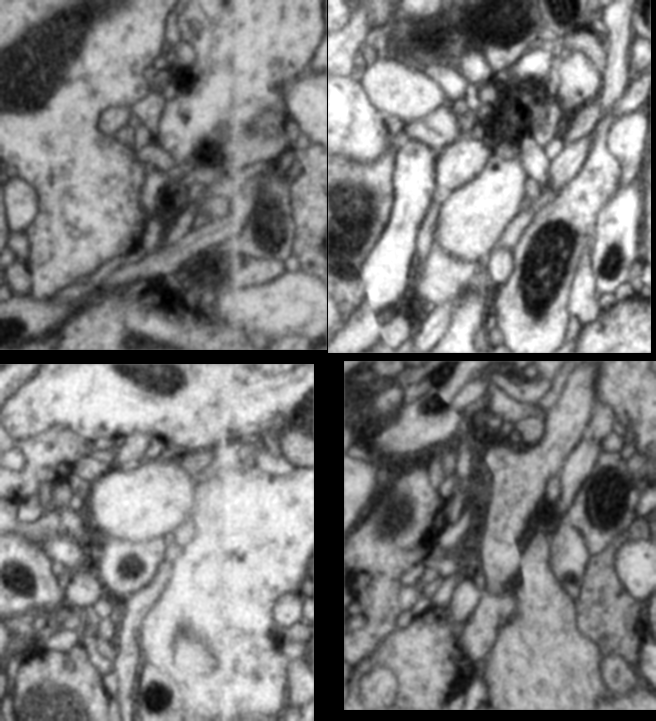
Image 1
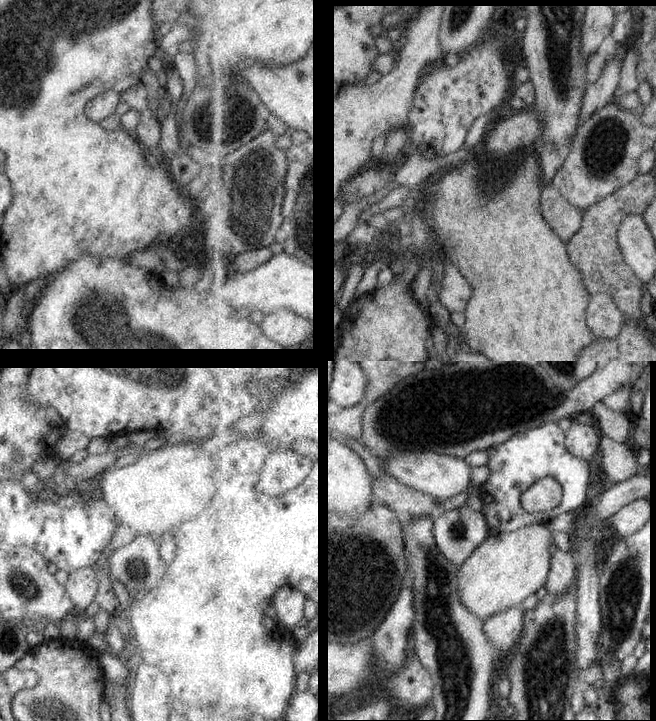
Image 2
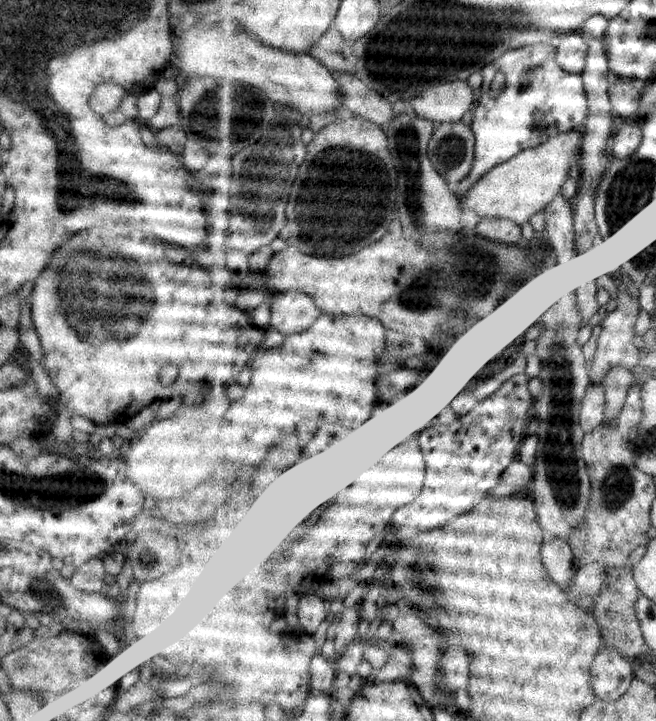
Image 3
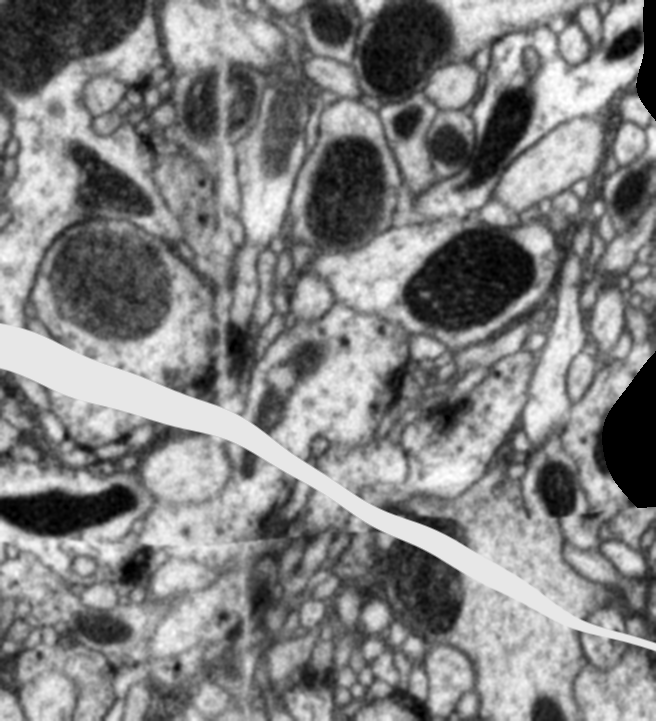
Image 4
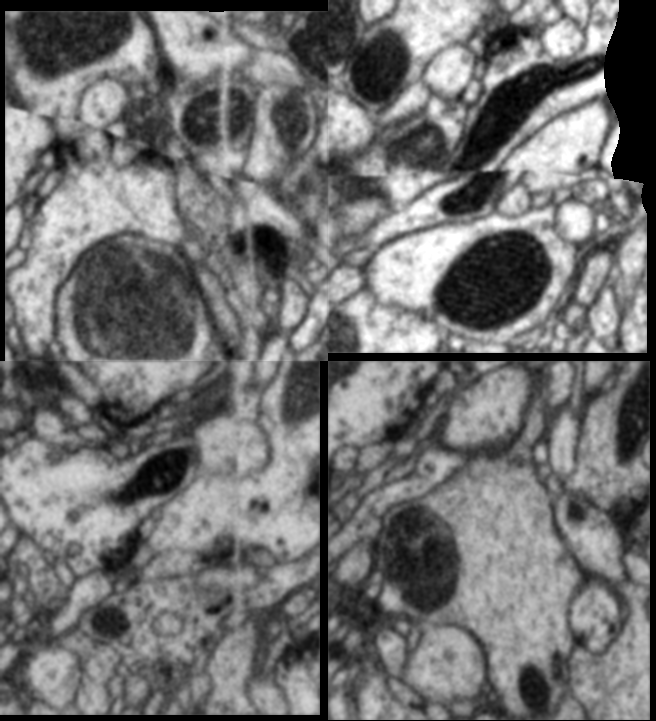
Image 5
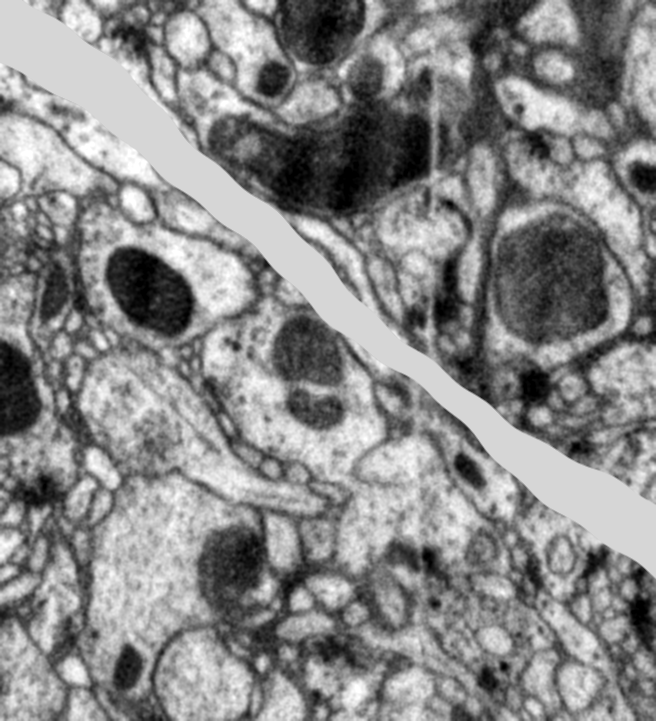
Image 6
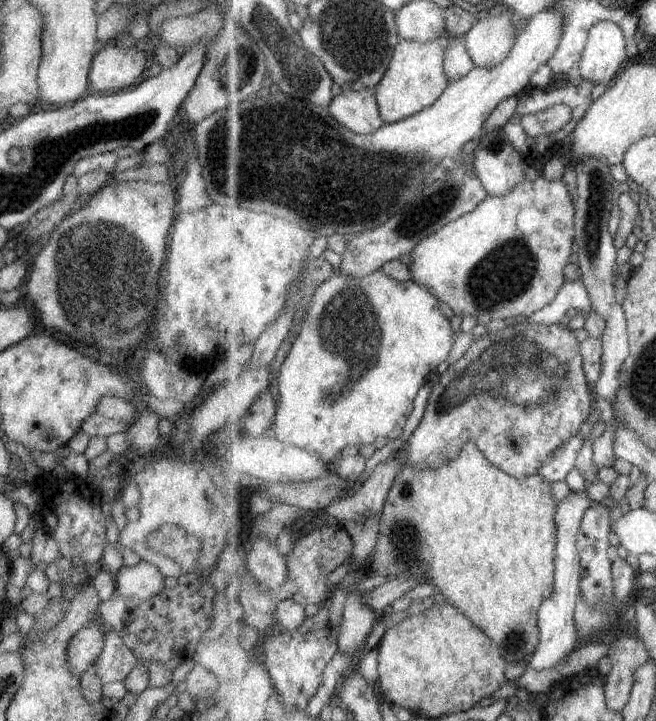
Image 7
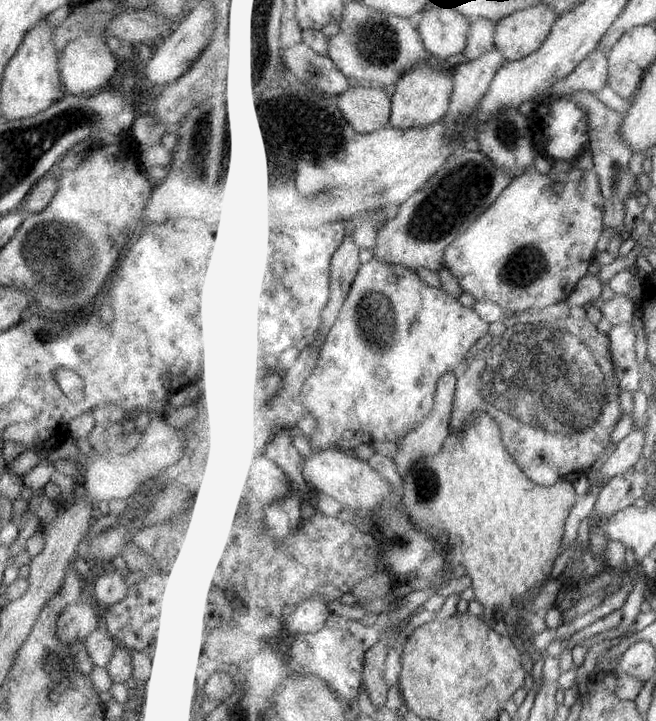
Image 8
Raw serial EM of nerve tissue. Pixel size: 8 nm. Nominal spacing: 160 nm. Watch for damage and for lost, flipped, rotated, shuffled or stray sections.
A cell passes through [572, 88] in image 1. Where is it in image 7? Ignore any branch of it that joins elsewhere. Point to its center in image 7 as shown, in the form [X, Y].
[606, 48]

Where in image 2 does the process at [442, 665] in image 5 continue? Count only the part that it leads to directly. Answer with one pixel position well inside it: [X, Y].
[457, 290]

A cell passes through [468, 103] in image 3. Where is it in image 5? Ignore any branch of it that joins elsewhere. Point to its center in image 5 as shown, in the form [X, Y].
[450, 74]

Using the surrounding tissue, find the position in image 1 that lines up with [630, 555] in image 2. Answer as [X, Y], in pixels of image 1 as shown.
[626, 179]

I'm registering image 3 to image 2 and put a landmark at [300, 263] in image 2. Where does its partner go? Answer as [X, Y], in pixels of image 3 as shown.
[300, 257]

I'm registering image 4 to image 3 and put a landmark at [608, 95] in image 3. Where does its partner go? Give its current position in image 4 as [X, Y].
[611, 97]

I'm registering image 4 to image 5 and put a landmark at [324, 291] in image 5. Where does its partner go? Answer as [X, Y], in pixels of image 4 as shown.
[297, 266]

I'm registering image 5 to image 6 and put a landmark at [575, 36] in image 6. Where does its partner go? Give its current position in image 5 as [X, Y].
[81, 57]

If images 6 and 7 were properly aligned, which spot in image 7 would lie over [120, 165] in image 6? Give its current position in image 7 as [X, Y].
[522, 148]

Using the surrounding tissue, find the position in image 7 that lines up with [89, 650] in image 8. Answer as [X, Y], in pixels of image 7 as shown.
[112, 653]

